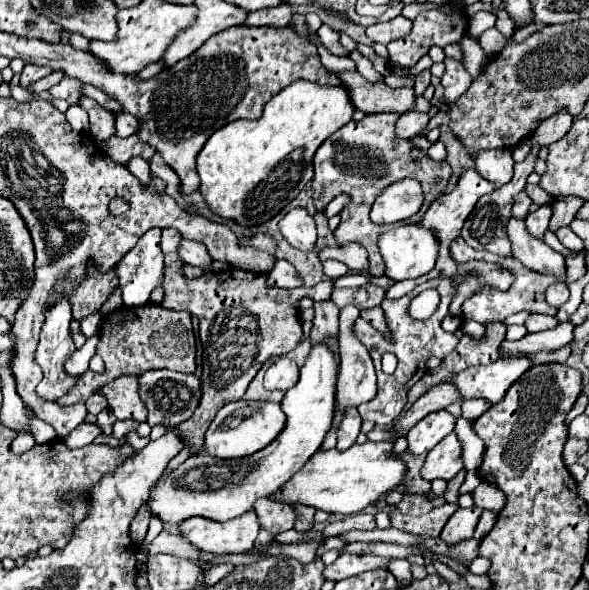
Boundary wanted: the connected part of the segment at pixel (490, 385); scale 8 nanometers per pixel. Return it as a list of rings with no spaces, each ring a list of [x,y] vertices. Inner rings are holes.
[[[499,358],[499,360],[495,360],[493,364],[487,364],[487,366],[473,366],[473,368],[461,370],[459,374],[455,374],[455,376],[453,376],[451,380],[447,380],[447,382],[451,382],[451,384],[457,386],[459,394],[461,394],[461,400],[483,398],[483,400],[487,400],[489,404],[497,404],[497,402],[505,396],[507,388],[509,388],[523,372],[527,372],[529,366],[531,366],[531,360],[527,360],[527,358]]]

